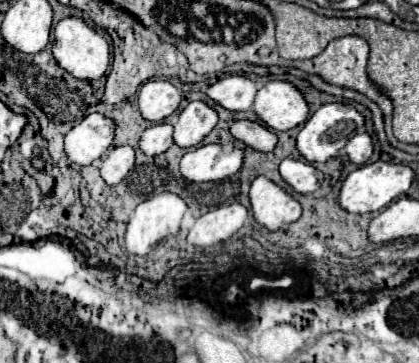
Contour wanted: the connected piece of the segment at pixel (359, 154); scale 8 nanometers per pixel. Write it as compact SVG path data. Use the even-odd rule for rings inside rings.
M361 133L361 135L355 135L347 145L345 145L345 151L347 159L355 165L365 165L369 161L369 157L373 155L373 141L369 137L369 133Z

